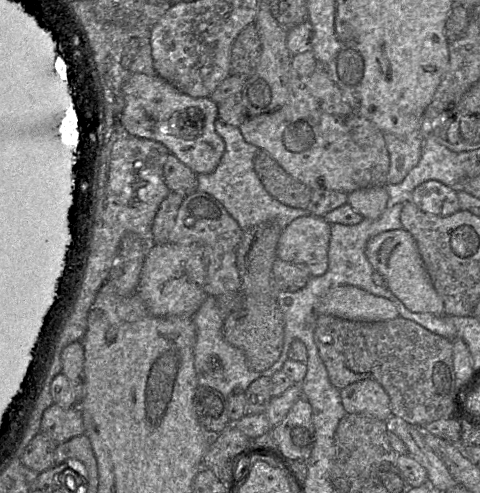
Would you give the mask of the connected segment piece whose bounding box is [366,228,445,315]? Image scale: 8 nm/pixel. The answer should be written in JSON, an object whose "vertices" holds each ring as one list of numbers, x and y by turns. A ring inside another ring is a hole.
{"vertices":[[401,228,374,236,367,243,366,256,374,270,385,277,390,291,408,310,416,313,445,315,443,300,435,290,424,267,417,244,408,231]]}

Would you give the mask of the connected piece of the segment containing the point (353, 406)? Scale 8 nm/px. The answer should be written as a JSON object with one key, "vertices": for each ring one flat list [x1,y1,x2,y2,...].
{"vertices":[[363,379,340,390,341,403,347,414,364,414,388,421,392,414,390,398,380,383]]}

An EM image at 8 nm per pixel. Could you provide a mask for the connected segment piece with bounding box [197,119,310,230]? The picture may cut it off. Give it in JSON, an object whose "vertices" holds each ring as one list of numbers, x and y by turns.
{"vertices":[[219,119,215,127,225,141,226,149,213,172,197,174,197,190,206,192,220,201,243,230,266,222,274,222,284,229,295,219,310,214,308,209,293,208,280,203,266,191,254,169,254,158,261,149,244,139,240,127]]}

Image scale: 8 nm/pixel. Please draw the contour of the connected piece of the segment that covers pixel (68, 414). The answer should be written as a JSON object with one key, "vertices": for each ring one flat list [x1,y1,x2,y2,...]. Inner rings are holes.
{"vertices":[[53,404,43,414,41,431,57,444,84,433,83,419,78,407,62,408]]}

